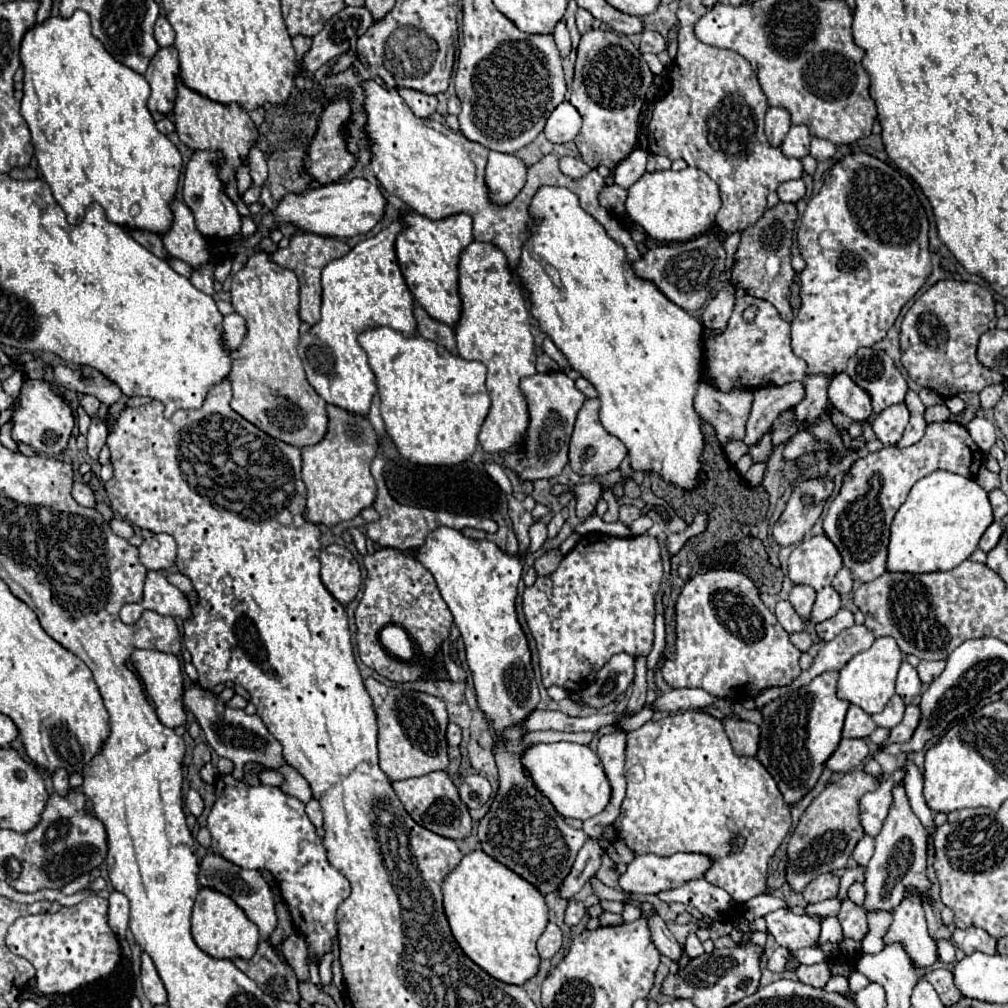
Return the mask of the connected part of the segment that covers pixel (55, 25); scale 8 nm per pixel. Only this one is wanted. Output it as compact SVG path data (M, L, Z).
M74 11L70 19L50 17L22 39L20 59L24 67L22 117L32 135L32 147L42 179L50 185L54 199L64 209L70 225L80 225L90 203L100 203L106 219L124 229L140 229L166 235L172 227L172 201L178 191L182 157L174 143L156 129L146 107L150 85L142 75L114 61L102 43L90 33L90 17Z

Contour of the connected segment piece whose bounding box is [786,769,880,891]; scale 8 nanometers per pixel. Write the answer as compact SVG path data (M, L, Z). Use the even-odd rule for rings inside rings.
M856 769L846 773L840 781L830 783L806 809L802 815L796 833L788 843L788 883L792 891L802 891L812 879L820 873L832 873L836 869L844 869L848 857L852 855L856 843L862 839L864 829L860 825L860 799L864 793L876 791L880 779L876 775L866 773L864 769Z

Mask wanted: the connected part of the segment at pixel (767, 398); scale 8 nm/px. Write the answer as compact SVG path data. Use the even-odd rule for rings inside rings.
M792 381L782 387L762 387L754 391L754 405L746 425L746 443L756 443L772 429L774 419L804 399L804 381Z

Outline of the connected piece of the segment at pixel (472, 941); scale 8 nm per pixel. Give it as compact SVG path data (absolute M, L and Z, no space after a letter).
M472 851L444 879L442 893L452 935L478 967L508 985L524 985L538 973L542 959L536 941L548 925L548 909L536 887L530 887L484 851Z

